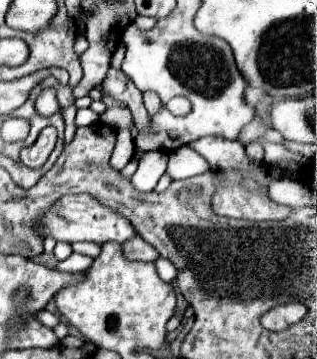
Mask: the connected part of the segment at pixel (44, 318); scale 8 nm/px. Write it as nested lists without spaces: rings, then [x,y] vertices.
[[[40,310],[40,312],[34,312],[34,318],[36,318],[40,324],[48,326],[48,328],[54,328],[54,326],[60,322],[60,318],[58,318],[56,314],[48,312],[48,310]]]

